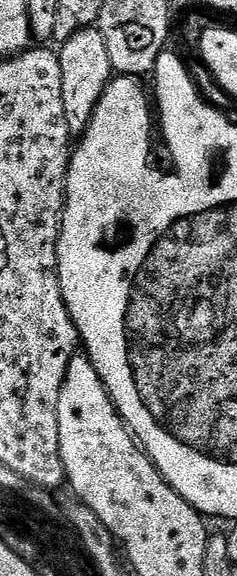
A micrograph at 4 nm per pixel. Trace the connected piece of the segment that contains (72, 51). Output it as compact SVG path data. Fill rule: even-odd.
M96 27L77 31L76 34L67 36L63 42L64 48L59 48L58 51L62 65L62 102L66 105L68 130L73 136L79 137L87 131L89 123L92 122L92 114L96 112L104 91L112 82L114 72L106 41Z

